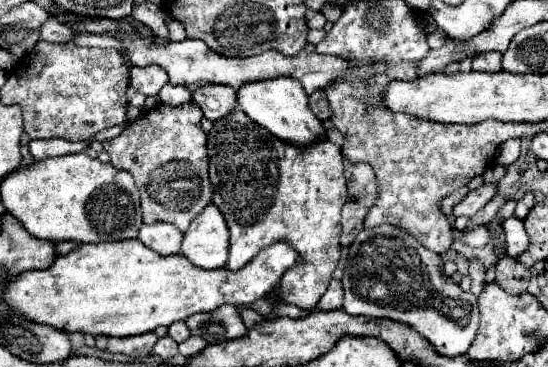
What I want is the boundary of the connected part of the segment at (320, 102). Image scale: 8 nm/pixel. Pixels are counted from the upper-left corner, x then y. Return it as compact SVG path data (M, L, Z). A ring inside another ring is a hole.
M318 89L310 95L310 109L312 113L318 117L318 119L330 119L330 107L328 107L328 101L326 101L326 93L324 89Z

